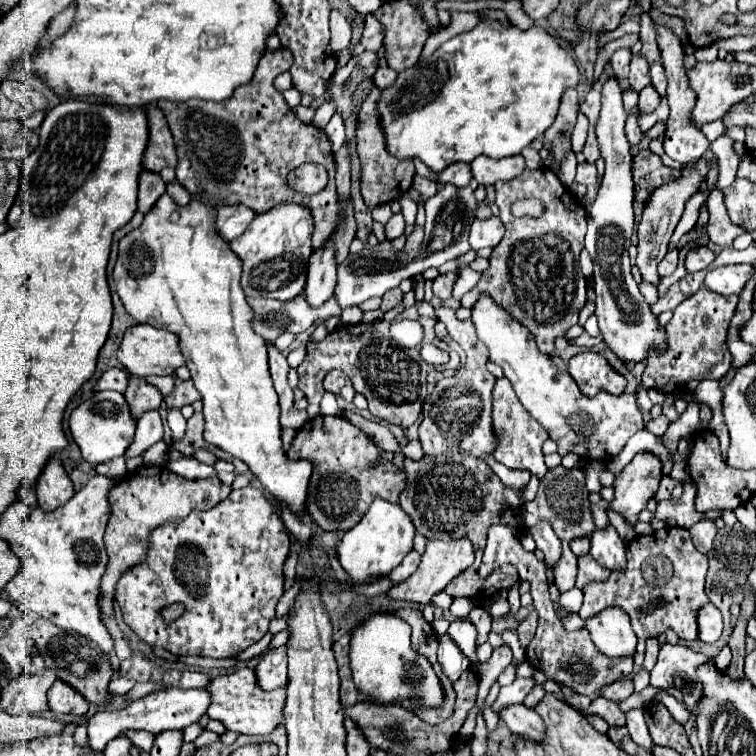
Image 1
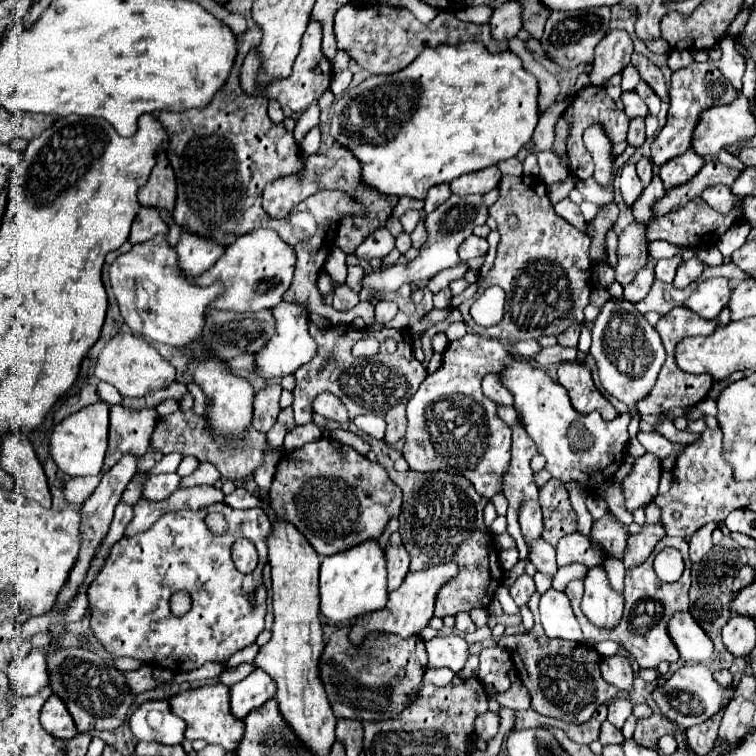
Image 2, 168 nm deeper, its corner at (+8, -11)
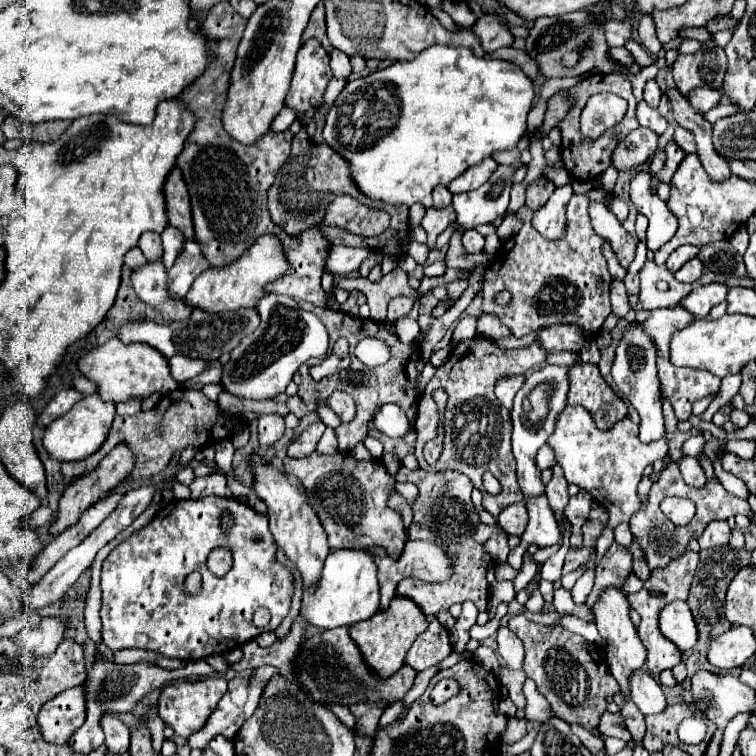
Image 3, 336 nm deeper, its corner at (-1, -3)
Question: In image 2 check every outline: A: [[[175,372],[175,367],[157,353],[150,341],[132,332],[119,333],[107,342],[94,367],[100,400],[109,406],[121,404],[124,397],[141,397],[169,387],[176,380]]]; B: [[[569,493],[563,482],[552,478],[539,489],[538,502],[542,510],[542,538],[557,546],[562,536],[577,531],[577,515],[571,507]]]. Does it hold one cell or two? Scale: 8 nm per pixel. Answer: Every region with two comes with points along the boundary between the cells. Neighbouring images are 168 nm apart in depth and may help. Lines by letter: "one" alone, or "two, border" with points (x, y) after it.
A: two, border (99, 381), (109, 382), (123, 398)
B: one

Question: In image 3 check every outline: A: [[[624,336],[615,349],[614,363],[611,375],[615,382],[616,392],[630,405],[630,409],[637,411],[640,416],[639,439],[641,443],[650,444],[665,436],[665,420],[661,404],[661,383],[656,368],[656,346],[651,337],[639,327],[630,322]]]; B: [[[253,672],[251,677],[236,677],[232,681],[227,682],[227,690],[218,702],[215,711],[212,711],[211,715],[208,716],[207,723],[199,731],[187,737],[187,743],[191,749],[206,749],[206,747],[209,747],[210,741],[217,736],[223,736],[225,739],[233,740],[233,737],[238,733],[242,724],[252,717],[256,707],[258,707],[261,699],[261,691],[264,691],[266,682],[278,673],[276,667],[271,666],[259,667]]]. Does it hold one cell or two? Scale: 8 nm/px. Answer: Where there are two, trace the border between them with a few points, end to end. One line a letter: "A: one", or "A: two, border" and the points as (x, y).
A: one
B: one

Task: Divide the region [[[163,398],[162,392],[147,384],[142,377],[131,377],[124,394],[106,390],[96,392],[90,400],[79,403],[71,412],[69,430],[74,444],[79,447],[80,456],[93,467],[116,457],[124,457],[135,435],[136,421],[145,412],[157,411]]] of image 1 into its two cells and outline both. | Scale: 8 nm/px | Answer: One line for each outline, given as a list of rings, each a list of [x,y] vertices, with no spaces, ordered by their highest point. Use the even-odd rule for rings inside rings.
[[[142,377],[128,379],[126,392],[124,393],[131,417],[138,421],[145,412],[157,411],[164,398],[159,389],[150,386]]]
[[[106,390],[96,392],[90,400],[85,400],[74,408],[69,418],[69,430],[71,430],[74,444],[79,447],[80,456],[95,467],[96,464],[116,457],[124,457],[135,435],[136,420],[131,417],[124,394]]]

